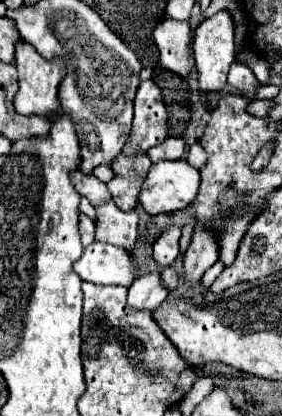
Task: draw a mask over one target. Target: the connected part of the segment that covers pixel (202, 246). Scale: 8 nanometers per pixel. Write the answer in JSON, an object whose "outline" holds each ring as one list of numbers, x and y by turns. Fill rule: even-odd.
{"outline":[[195,226,191,244,183,254,183,270,191,284,197,284,203,272,219,260,217,238,209,234,209,226]]}

